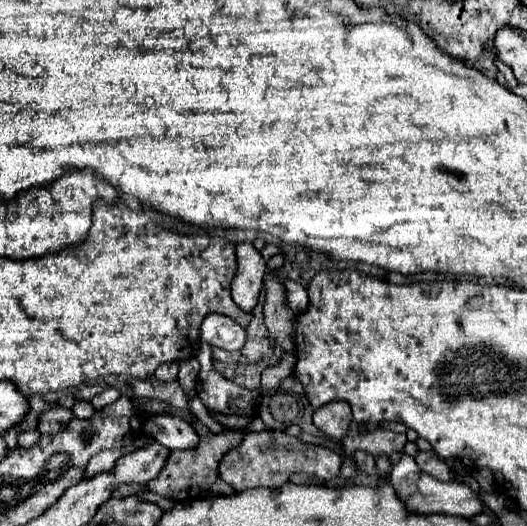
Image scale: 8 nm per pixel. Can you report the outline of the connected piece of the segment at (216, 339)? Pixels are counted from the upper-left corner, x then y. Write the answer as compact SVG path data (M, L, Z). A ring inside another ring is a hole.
M209 314L201 326L201 338L217 348L239 350L245 344L245 328L225 314Z

